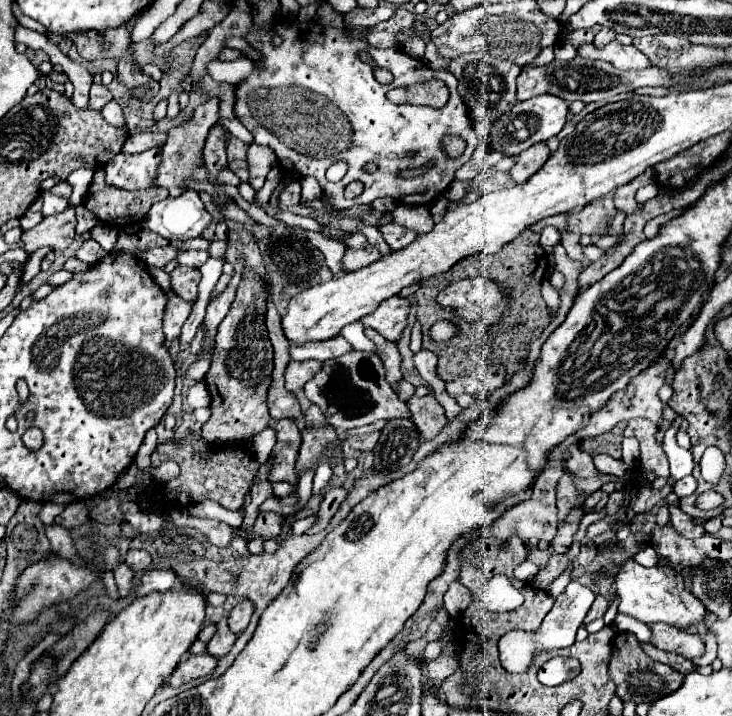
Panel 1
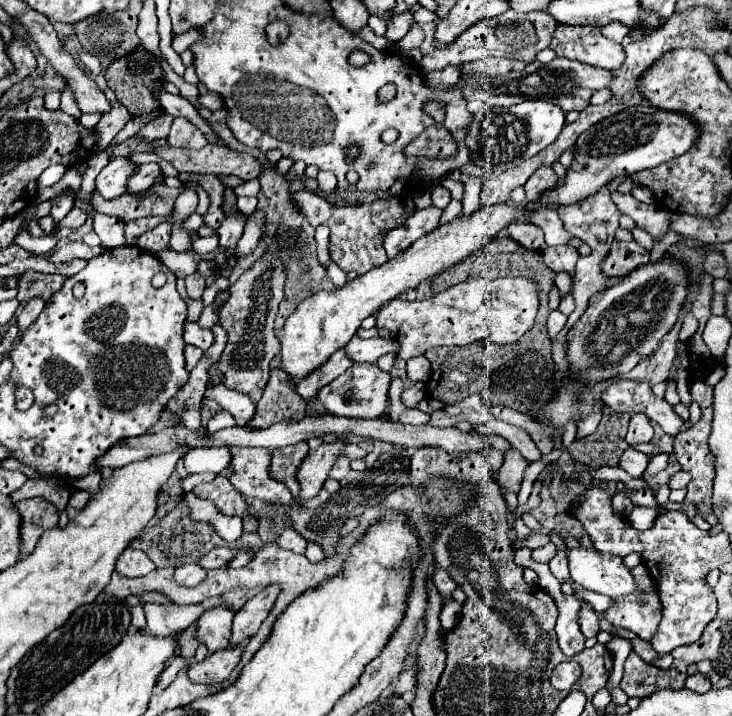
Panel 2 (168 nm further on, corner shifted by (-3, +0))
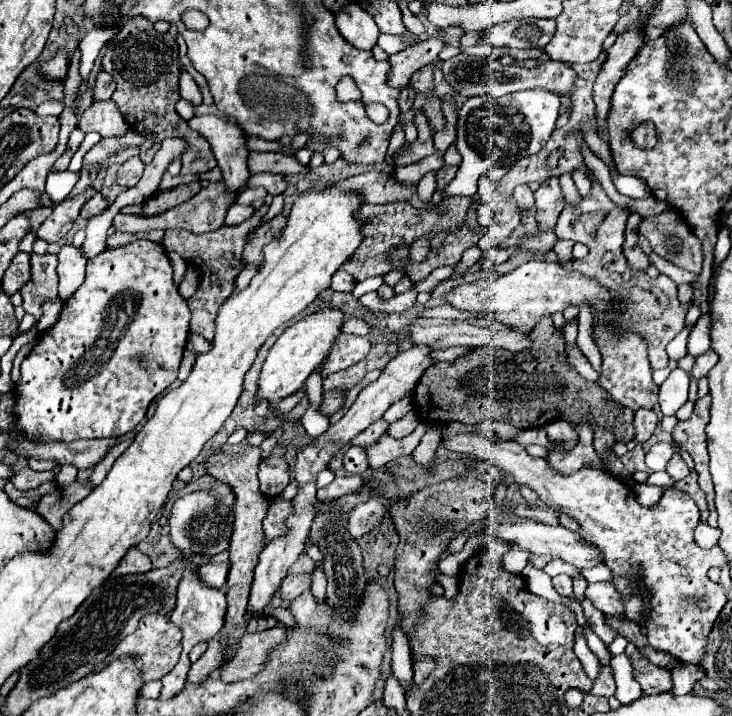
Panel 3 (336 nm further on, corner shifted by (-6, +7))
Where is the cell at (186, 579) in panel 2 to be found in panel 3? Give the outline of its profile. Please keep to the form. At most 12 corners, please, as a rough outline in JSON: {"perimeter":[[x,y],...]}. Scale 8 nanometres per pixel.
{"perimeter":[[230,561],[206,563],[200,577],[206,585],[224,587]]}

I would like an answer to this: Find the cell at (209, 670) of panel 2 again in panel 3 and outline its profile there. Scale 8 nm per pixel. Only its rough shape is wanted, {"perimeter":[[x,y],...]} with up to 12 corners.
{"perimeter":[[278,625],[246,633],[220,679],[236,683],[264,669],[268,655],[286,639]]}

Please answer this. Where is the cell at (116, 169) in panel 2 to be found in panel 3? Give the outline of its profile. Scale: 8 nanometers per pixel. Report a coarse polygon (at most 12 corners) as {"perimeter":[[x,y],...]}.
{"perimeter":[[86,189],[66,199],[36,231],[46,243],[60,241],[94,195]]}

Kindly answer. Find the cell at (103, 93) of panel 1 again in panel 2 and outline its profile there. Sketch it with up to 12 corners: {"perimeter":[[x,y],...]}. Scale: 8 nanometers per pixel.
{"perimeter":[[113,90],[105,96],[111,112],[105,112],[97,128],[101,130],[99,150],[111,144],[117,132],[129,122],[131,114],[115,100]]}

